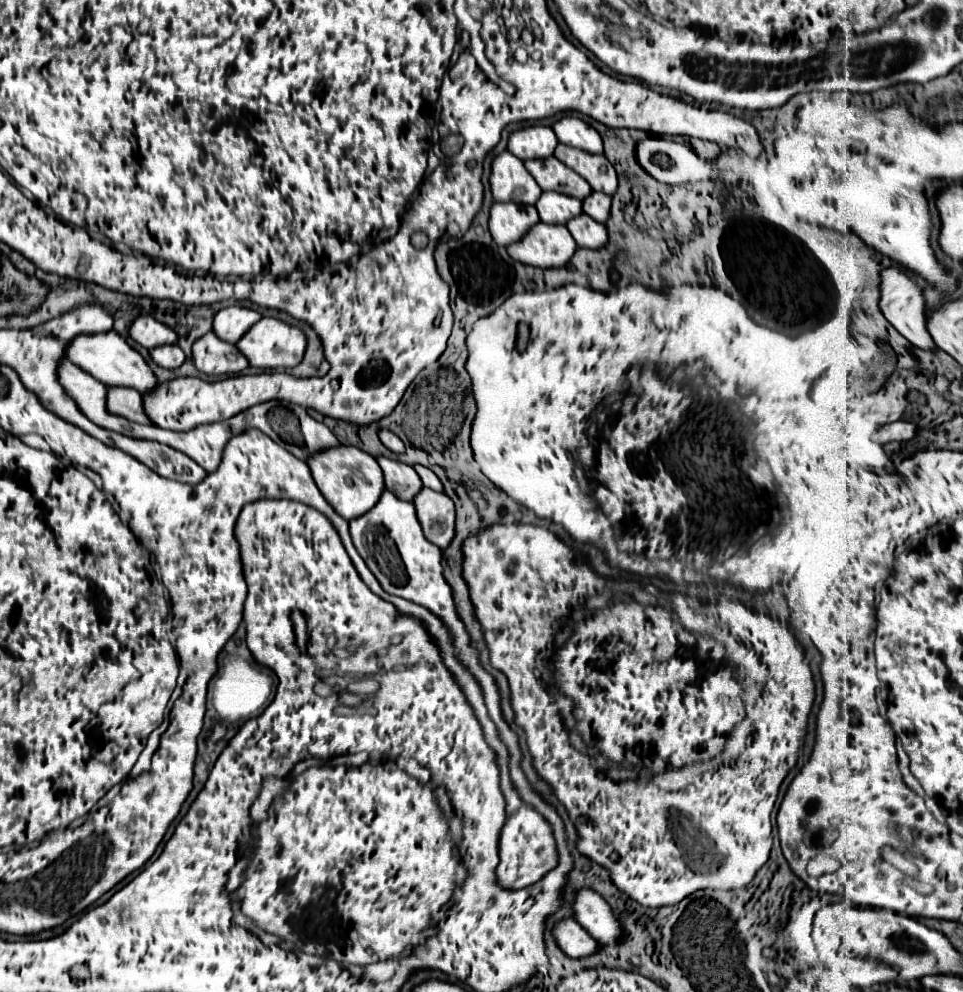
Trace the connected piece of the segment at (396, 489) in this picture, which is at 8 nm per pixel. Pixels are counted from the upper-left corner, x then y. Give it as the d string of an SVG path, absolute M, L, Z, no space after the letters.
M383 456L377 458L377 462L383 470L387 490L393 492L397 498L401 498L405 502L413 502L413 498L423 488L417 472L403 462L395 462L395 460L389 460L389 458L383 458Z

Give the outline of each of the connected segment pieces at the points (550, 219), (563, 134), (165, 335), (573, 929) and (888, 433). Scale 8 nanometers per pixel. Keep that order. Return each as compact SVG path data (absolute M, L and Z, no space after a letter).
M543 192L535 206L541 222L547 224L567 224L571 218L583 212L583 202L579 198L569 198L559 192Z
M565 116L553 126L557 138L561 144L591 152L591 154L603 154L603 138L601 134L575 116Z
M139 316L133 322L129 334L137 344L141 344L149 350L157 348L157 346L165 346L165 344L177 344L177 332L149 316Z
M563 920L553 930L559 948L571 958L583 958L599 952L599 942L591 938L575 920Z
M893 422L883 426L875 432L875 442L887 444L887 442L909 442L917 436L917 424L913 422Z

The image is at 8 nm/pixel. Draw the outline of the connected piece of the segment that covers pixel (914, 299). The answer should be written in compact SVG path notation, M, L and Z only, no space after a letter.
M887 268L881 272L881 300L879 300L879 308L883 312L883 316L917 348L927 350L927 352L935 352L937 344L933 342L929 330L927 330L927 316L925 316L925 306L923 306L923 296L921 290L917 288L917 284L913 280L909 280L903 272L899 272L897 268Z

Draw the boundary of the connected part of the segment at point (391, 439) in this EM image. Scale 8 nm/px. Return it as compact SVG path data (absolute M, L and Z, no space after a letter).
M381 430L379 432L379 440L383 442L383 446L387 446L391 452L395 452L395 454L403 454L405 452L405 446L403 446L403 442L393 434L393 432L389 432L389 430Z

